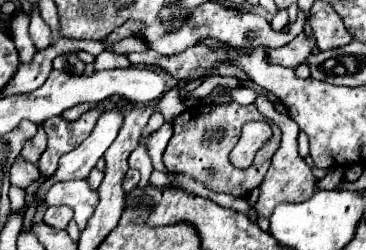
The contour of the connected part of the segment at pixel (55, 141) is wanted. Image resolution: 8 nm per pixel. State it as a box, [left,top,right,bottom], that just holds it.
[38,104,104,176]

